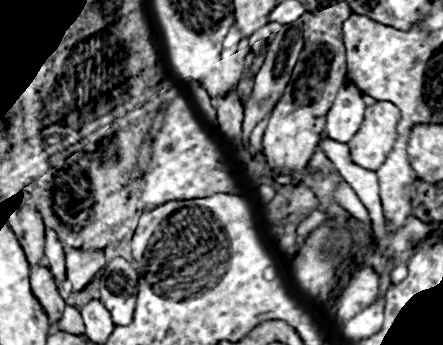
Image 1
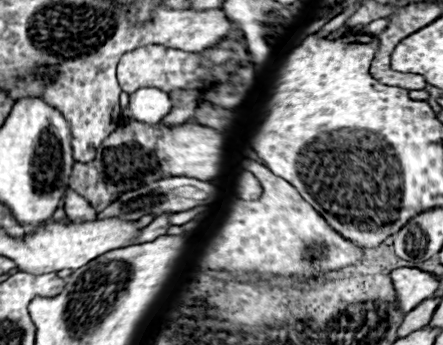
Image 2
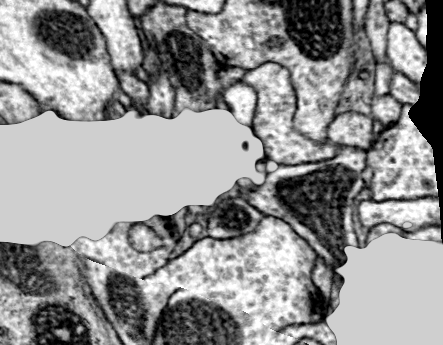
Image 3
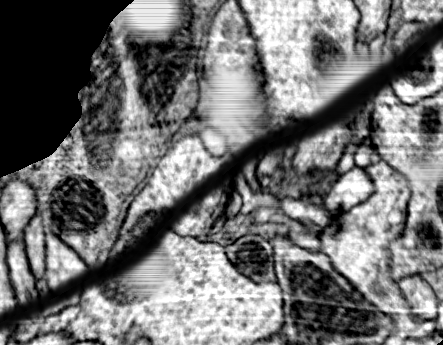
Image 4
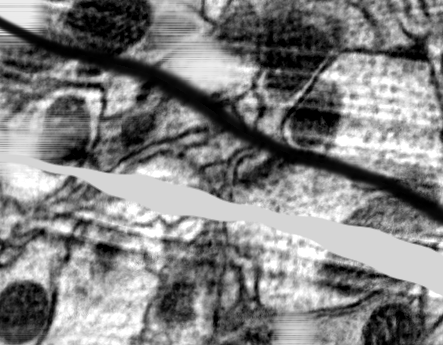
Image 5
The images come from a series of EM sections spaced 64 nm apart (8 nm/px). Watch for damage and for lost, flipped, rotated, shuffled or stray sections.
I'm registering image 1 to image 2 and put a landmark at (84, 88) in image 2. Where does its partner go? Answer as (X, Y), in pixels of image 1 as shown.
(397, 64)

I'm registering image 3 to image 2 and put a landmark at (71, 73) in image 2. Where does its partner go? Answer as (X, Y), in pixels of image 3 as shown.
(267, 11)

